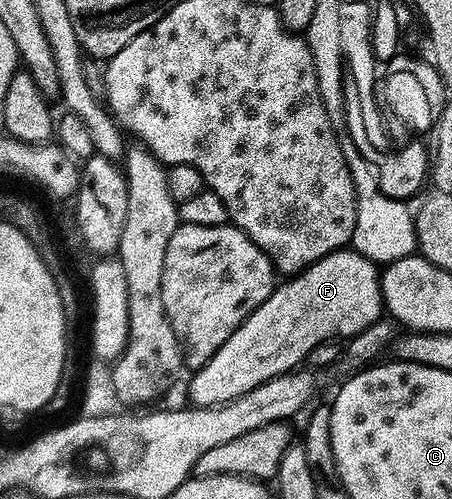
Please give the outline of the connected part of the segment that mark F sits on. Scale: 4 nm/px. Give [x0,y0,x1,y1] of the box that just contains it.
[188,247,382,407]

